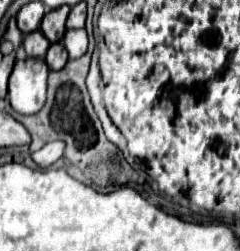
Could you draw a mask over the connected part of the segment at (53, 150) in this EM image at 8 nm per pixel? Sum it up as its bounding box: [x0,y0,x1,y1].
[32,141,66,169]

